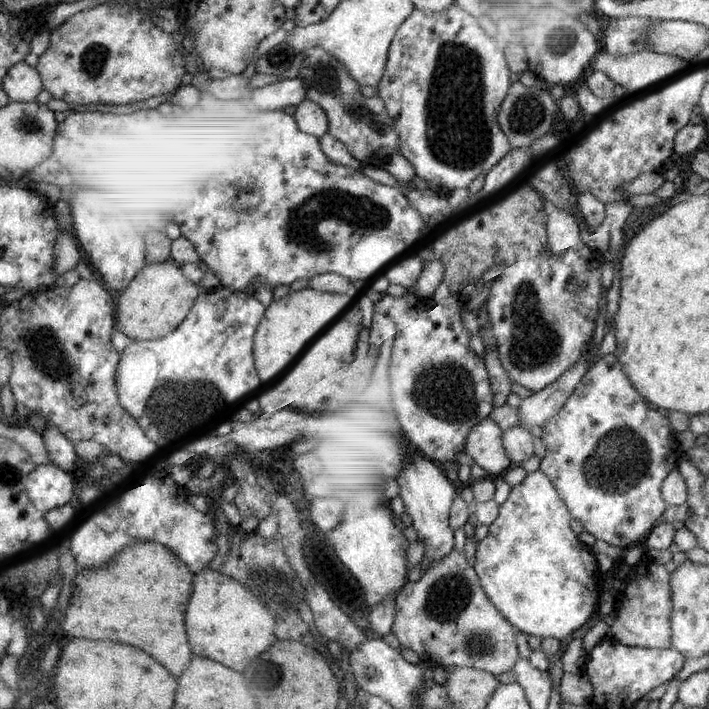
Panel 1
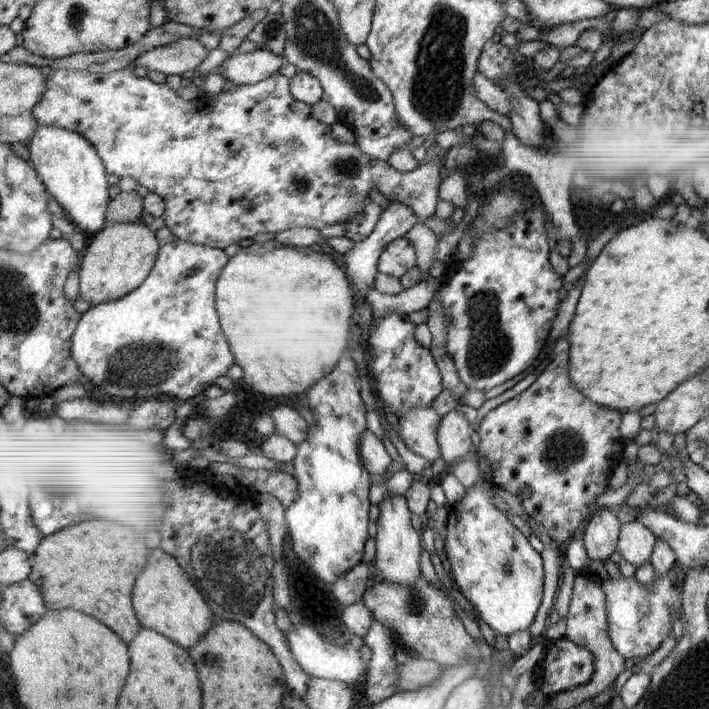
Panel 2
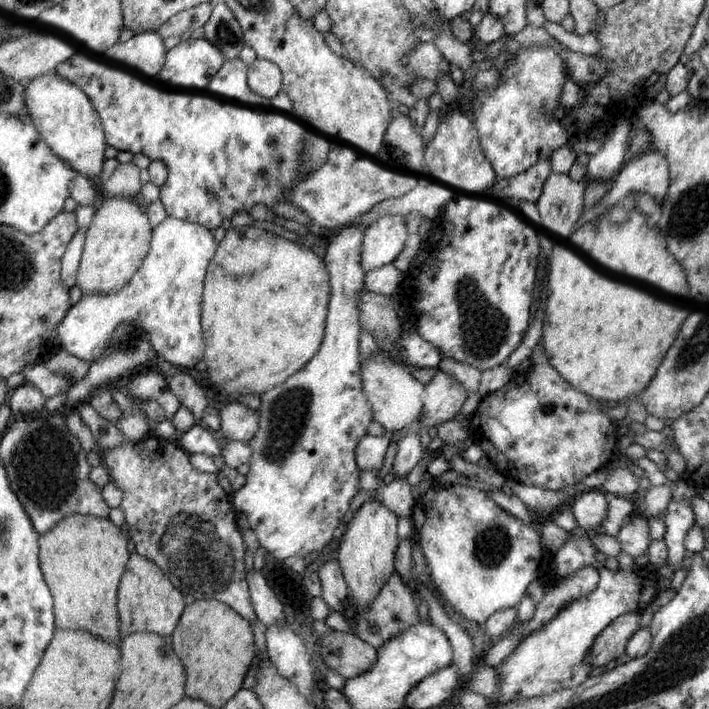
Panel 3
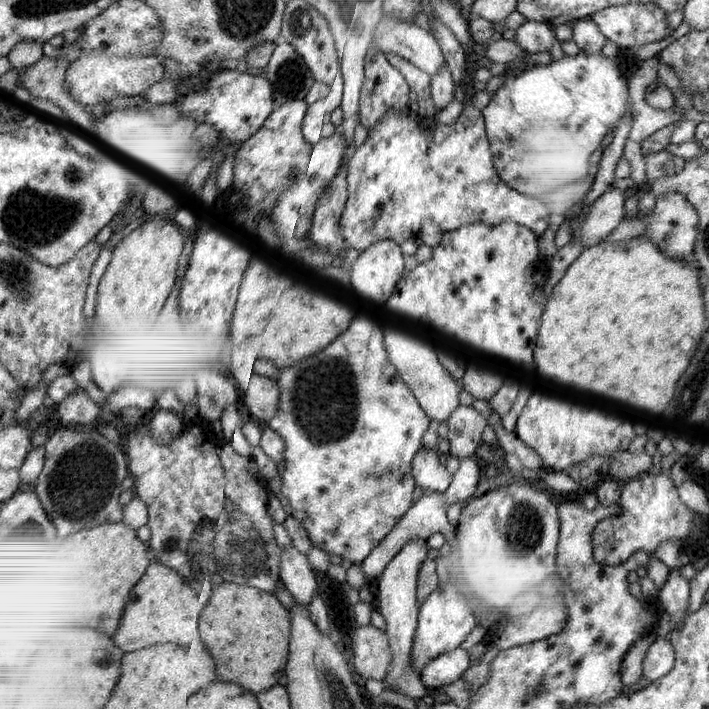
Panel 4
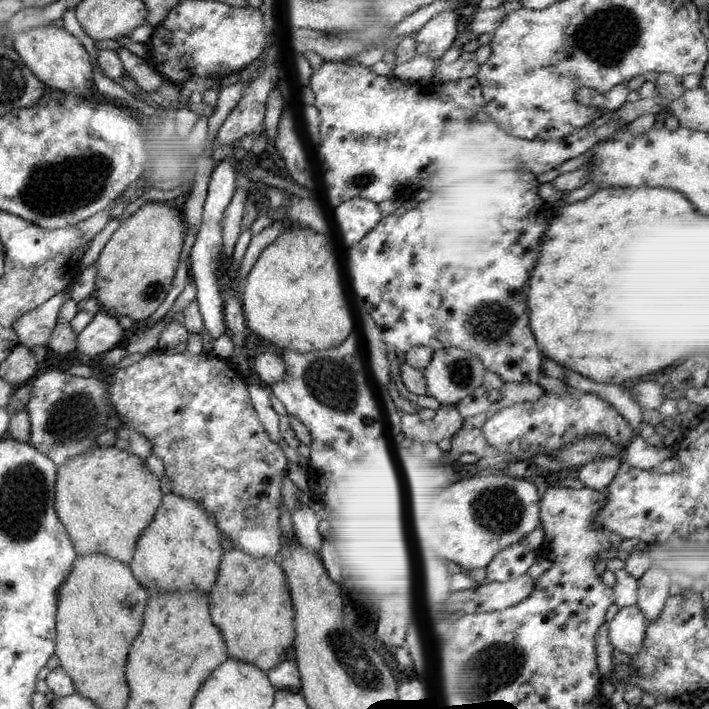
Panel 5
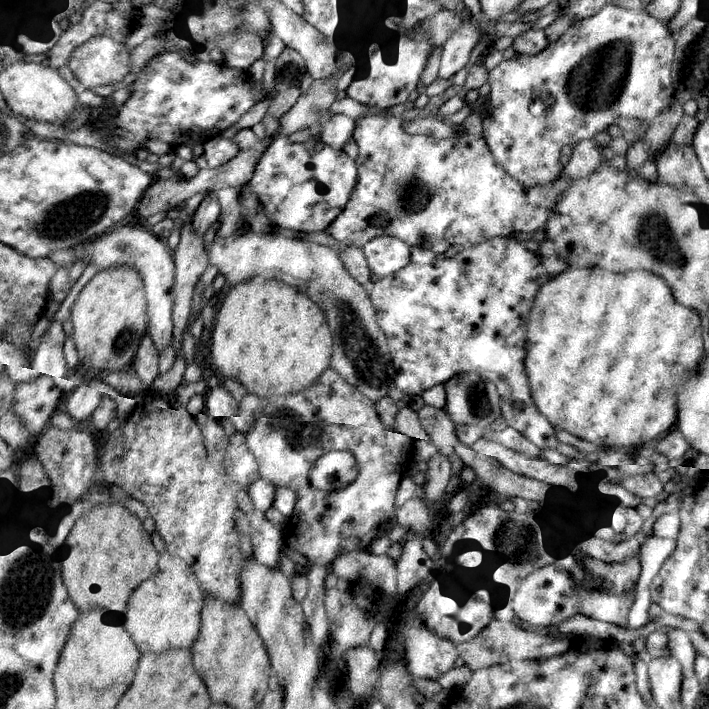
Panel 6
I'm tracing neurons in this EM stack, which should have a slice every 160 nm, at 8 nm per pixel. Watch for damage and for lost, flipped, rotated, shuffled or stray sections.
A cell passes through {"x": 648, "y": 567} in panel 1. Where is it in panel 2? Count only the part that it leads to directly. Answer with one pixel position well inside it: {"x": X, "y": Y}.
{"x": 586, "y": 622}

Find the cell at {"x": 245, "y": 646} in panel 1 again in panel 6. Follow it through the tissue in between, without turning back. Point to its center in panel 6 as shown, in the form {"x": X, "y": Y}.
{"x": 166, "y": 612}

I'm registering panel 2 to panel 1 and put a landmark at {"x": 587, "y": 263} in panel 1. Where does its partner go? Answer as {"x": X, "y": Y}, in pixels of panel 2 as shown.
{"x": 559, "y": 278}

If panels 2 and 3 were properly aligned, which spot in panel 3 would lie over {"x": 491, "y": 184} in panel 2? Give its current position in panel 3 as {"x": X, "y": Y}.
{"x": 462, "y": 175}

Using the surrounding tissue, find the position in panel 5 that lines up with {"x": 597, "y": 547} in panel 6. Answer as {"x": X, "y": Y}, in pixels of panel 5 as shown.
{"x": 579, "y": 492}

